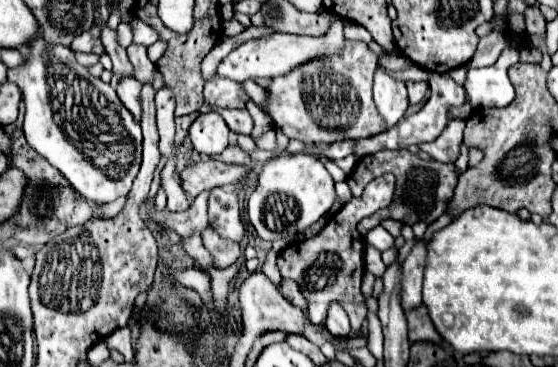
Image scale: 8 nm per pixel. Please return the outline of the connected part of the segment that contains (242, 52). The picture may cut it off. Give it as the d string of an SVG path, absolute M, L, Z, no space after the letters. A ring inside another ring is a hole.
M338 16L332 18L332 26L326 36L320 38L308 38L308 36L296 36L296 34L272 34L258 40L248 40L246 44L238 46L234 52L230 52L226 58L218 64L218 76L230 78L234 82L244 82L252 78L274 78L292 72L294 68L316 60L316 58L330 58L334 54L340 54L344 50L344 34L342 34L342 20Z

